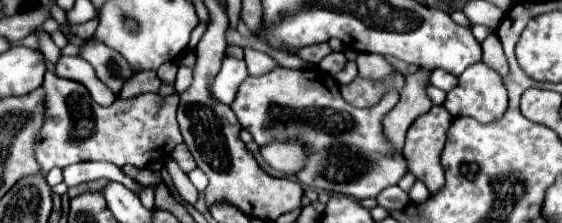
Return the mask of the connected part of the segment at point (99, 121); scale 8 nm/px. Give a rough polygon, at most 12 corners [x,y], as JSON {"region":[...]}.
{"region":[[50,71],[42,171],[82,161],[142,169],[182,143],[178,95],[104,109]]}

